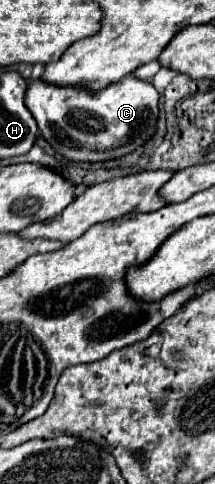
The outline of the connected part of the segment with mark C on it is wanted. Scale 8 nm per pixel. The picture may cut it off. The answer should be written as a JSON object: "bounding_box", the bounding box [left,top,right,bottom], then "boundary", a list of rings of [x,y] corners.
{"bounding_box":[25,75,159,163],"boundary":[[[129,75],[117,83],[111,83],[103,91],[87,91],[81,87],[55,87],[53,83],[43,83],[41,79],[37,79],[37,81],[29,83],[27,93],[25,93],[25,105],[31,111],[31,115],[35,117],[43,139],[59,155],[63,155],[71,161],[79,161],[79,163],[117,159],[117,157],[145,145],[145,141],[151,139],[155,133],[157,115],[159,115],[157,101],[159,101],[157,89],[149,81],[141,81],[133,75]]]}

